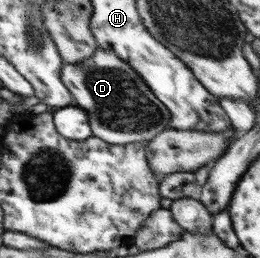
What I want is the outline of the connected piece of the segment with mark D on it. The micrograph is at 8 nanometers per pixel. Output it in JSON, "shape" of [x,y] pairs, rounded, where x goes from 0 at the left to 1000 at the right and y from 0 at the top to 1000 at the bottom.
{"shape":[[[388,182],[335,229],[292,248],[246,248],[238,310],[288,376],[288,407],[342,438],[358,527],[423,562],[481,562],[573,547],[662,477],[658,430],[569,333],[538,283],[454,205]]]}

